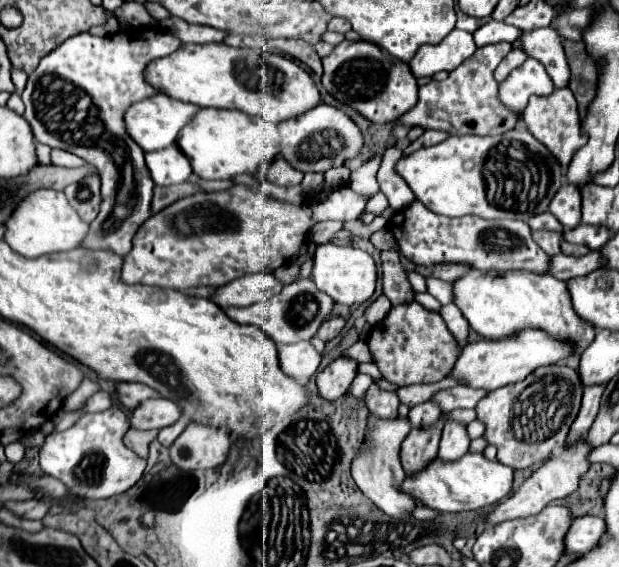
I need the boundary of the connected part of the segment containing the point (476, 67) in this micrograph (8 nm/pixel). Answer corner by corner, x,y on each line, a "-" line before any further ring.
509,42
487,44
477,48
477,52
457,66
447,80
437,82
431,80
429,84
419,88
419,102
407,114
403,114
397,124
401,126
419,126
423,130
439,130
449,136
463,136
463,134
505,134
519,126
521,118
517,112
509,112
499,100
499,82
495,80
493,72
499,62
509,54
513,46

